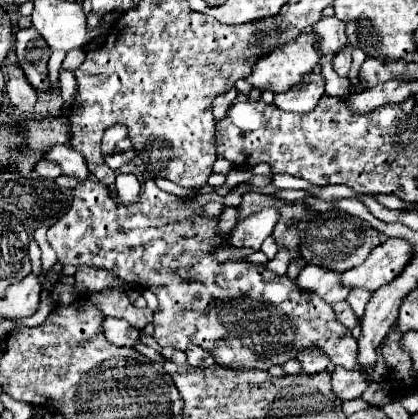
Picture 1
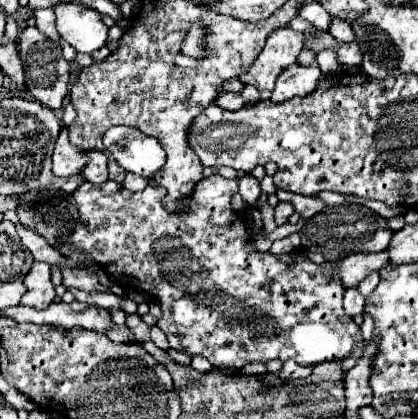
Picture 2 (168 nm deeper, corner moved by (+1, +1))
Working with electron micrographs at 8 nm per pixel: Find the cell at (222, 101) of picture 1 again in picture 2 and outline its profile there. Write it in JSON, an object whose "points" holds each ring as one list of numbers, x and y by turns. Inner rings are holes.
{"points":[[222,93,216,99,216,105,222,107,222,109,228,109,228,111,238,111,238,109,242,109,244,99,242,99,240,93]]}

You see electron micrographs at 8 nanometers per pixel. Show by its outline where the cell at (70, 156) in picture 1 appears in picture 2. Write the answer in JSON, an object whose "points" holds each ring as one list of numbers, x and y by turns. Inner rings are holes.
{"points":[[88,151,88,159,86,169,82,171,86,181,96,185,108,181,108,157,102,151]]}

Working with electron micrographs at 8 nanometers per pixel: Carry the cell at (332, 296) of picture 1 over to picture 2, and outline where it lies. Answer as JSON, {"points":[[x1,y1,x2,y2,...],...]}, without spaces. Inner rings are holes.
{"points":[[386,251,380,253,354,253,338,263,324,263,326,275,338,273,344,279,344,287,356,287,370,271,386,267]]}

